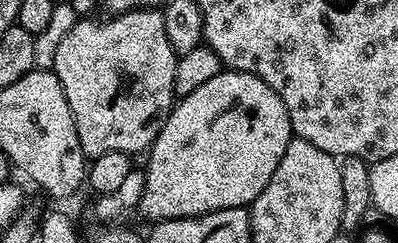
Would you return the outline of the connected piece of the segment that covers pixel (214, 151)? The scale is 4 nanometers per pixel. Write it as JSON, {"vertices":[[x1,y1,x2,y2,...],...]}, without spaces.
{"vertices":[[221,71,218,75,214,75,214,79,202,83,202,87,198,87,198,91,190,91,190,95,179,98,173,104,172,114,165,119,160,133,152,142,151,149,146,153,148,165,146,164,144,169,145,193,138,208,139,215,144,216,148,223,155,223,170,219,182,219,183,217,197,217,203,213,213,213,223,209,242,209,251,206,252,201,258,199,258,195,262,195,266,183,270,183,270,175,274,175,274,171,278,171,278,163,282,163,282,155,286,155,286,147,292,141,293,136,290,115,286,111,282,99,278,99,275,91,262,78,255,77,252,73]]}

